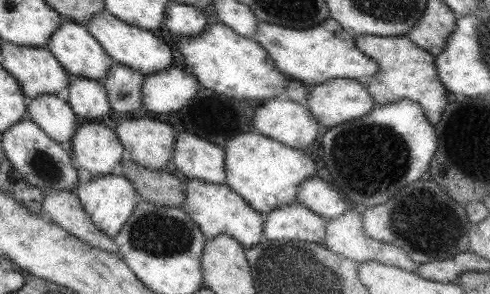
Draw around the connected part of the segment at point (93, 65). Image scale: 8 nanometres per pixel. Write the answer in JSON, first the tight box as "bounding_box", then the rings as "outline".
{"bounding_box":[45,20,115,83],"outline":[[[68,20],[56,28],[45,47],[71,77],[102,83],[115,61],[101,48],[84,25]]]}

